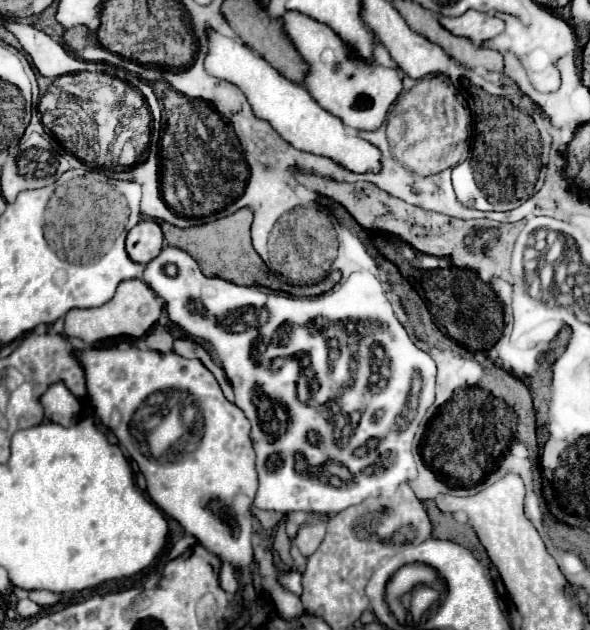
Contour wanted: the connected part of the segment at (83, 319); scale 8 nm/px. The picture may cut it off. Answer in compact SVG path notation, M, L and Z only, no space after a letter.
M139 278L135 280L125 280L119 284L117 294L113 296L113 300L109 300L107 304L99 306L99 308L89 308L89 310L69 310L65 314L65 334L79 338L87 344L105 340L105 338L113 338L113 336L133 336L133 338L141 338L163 313L163 306L155 292Z

